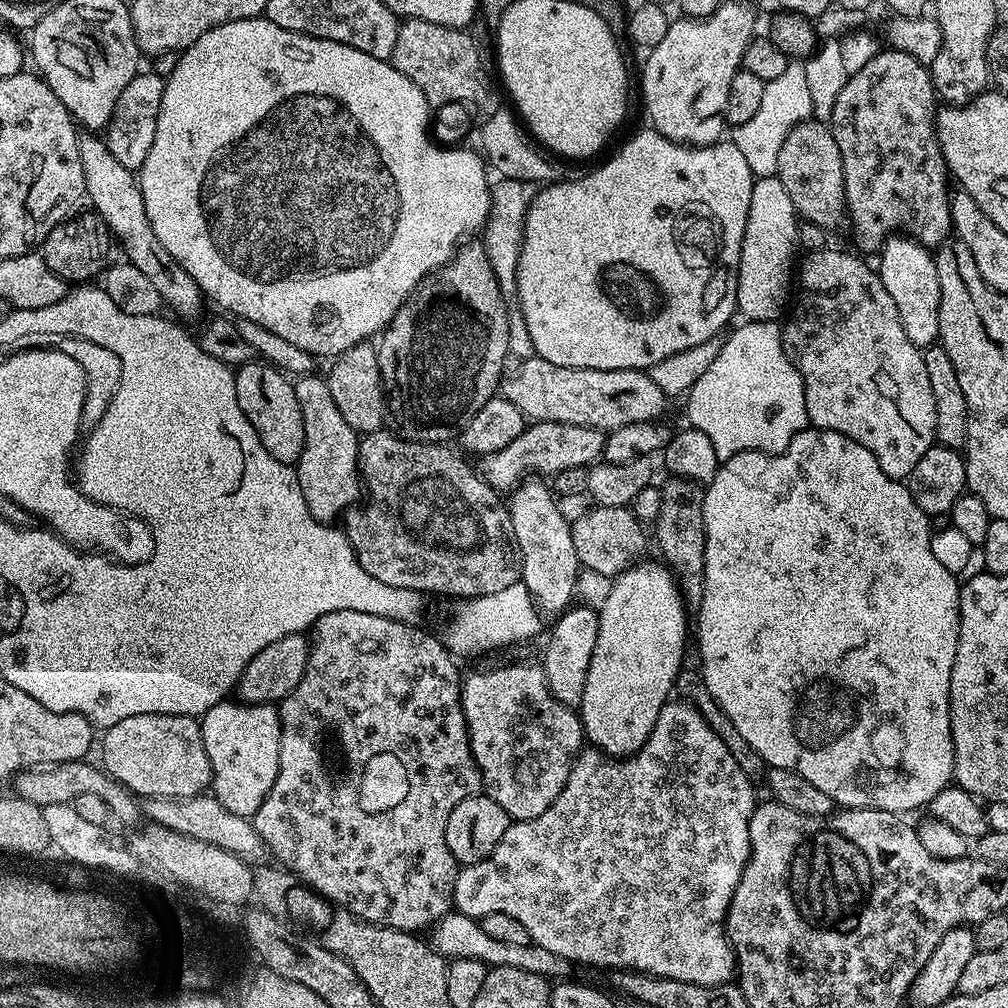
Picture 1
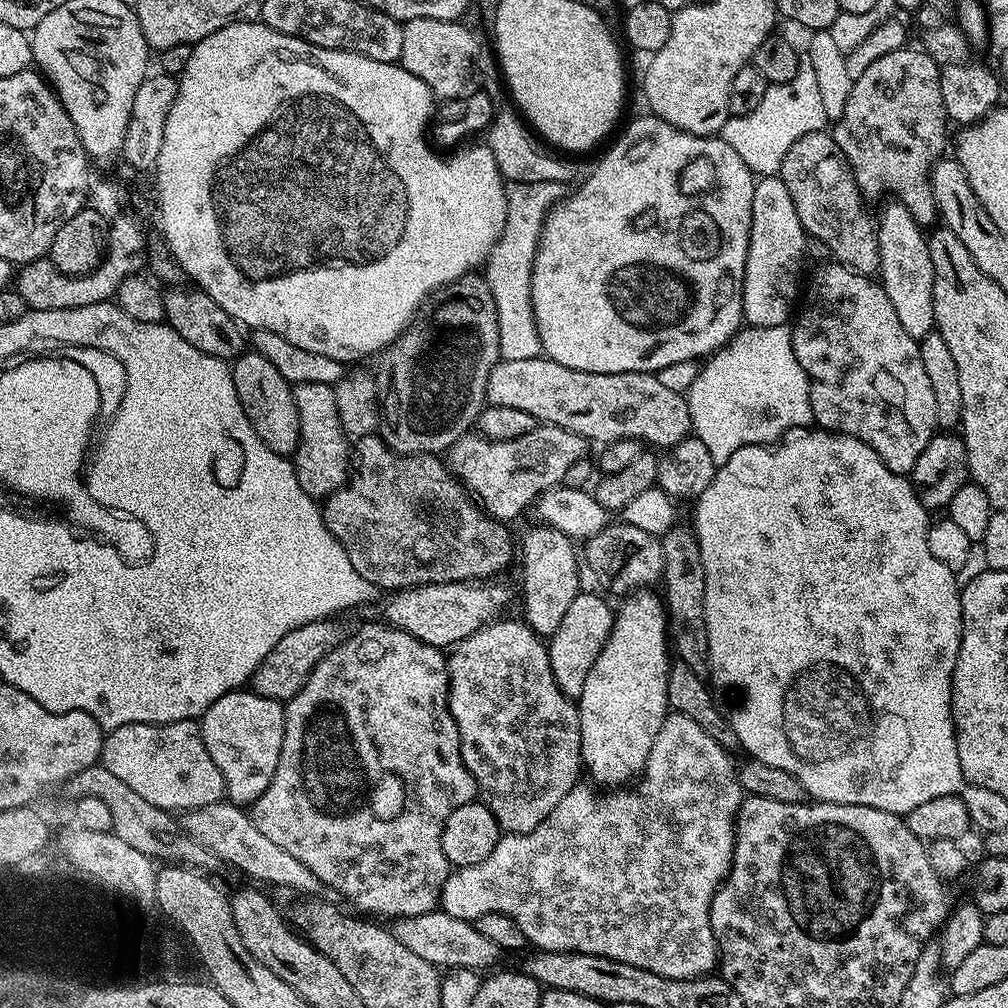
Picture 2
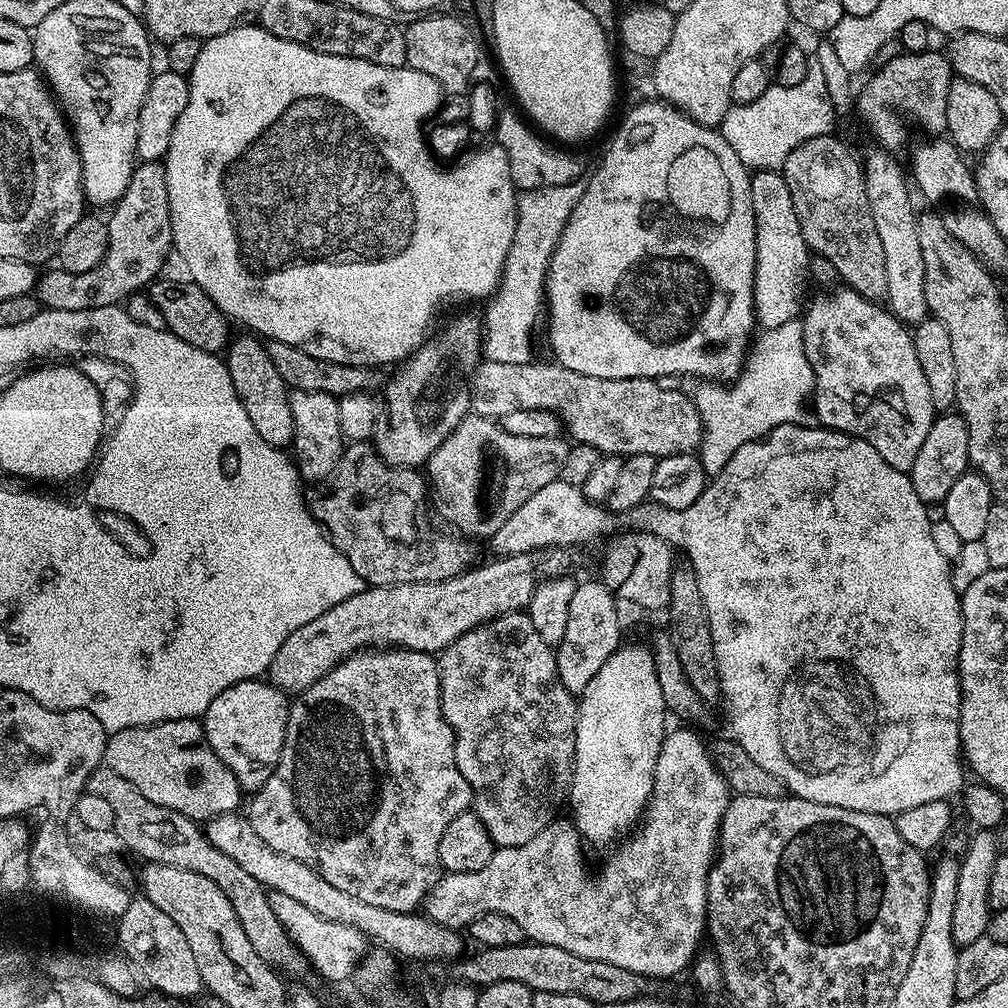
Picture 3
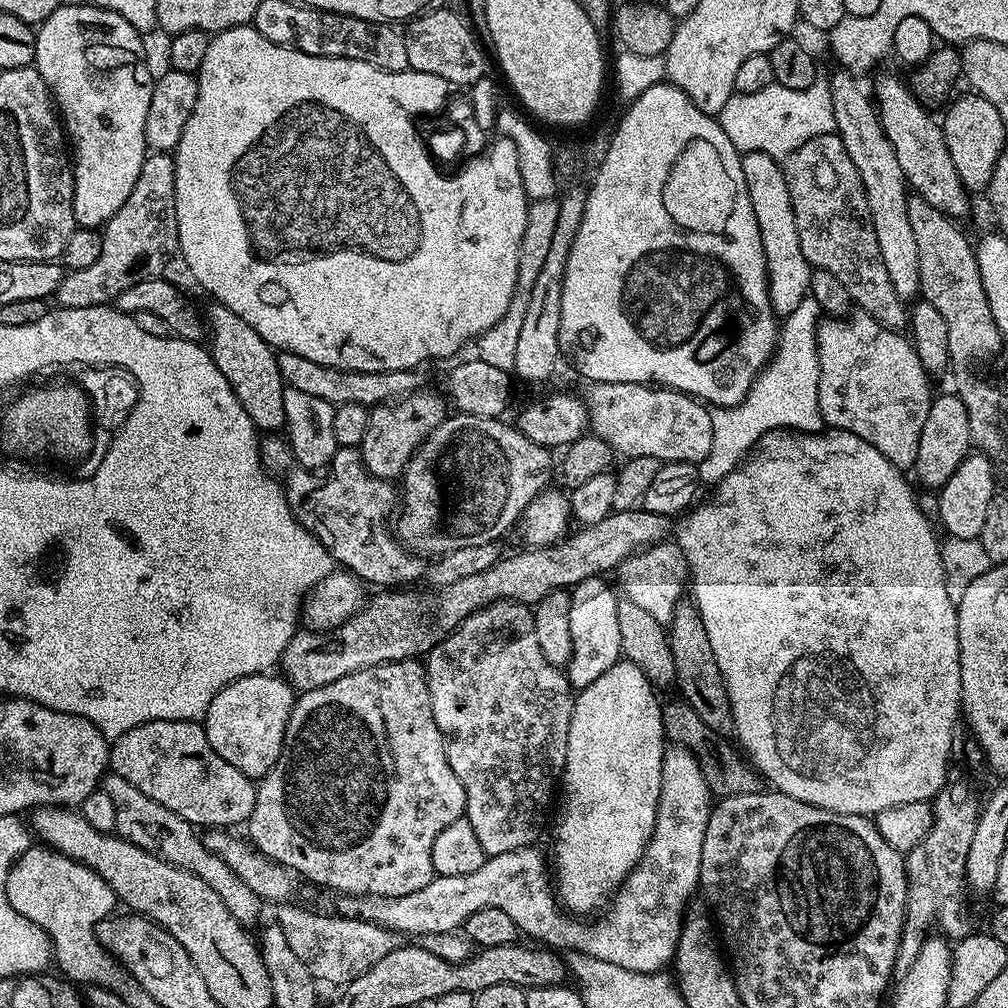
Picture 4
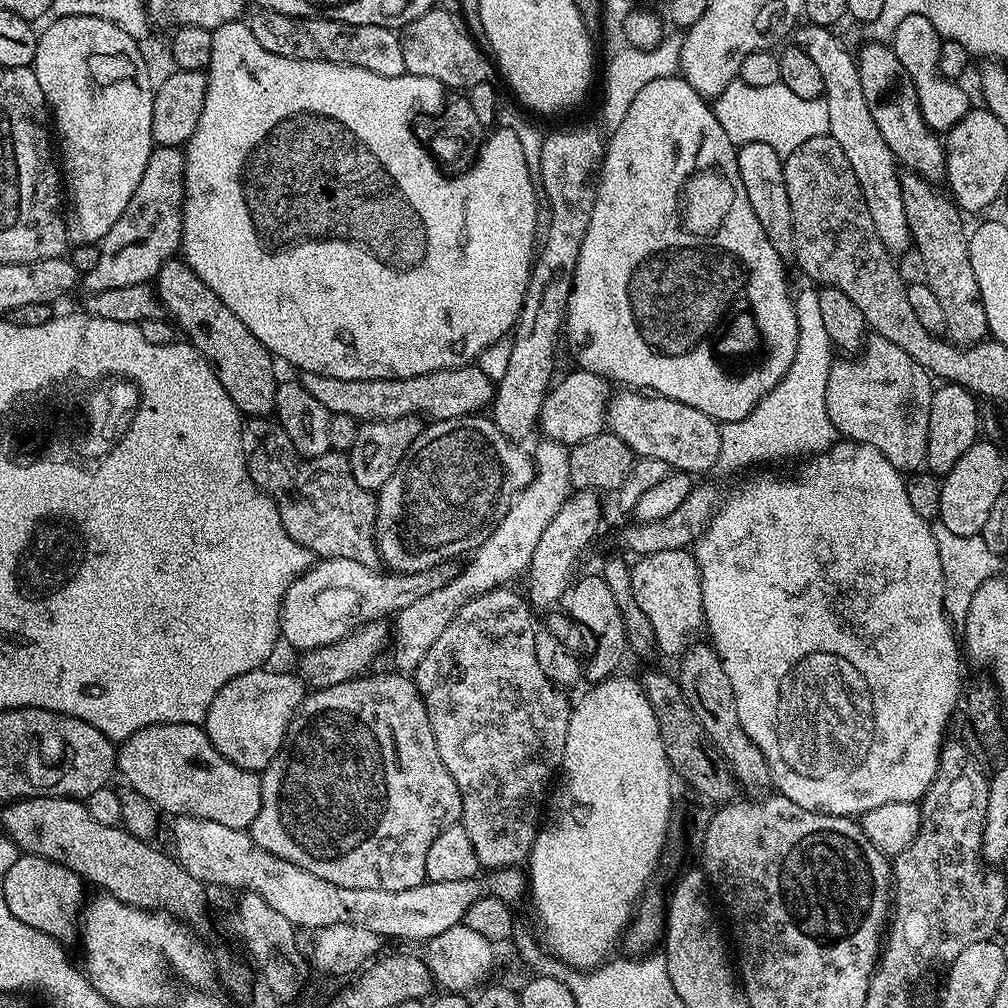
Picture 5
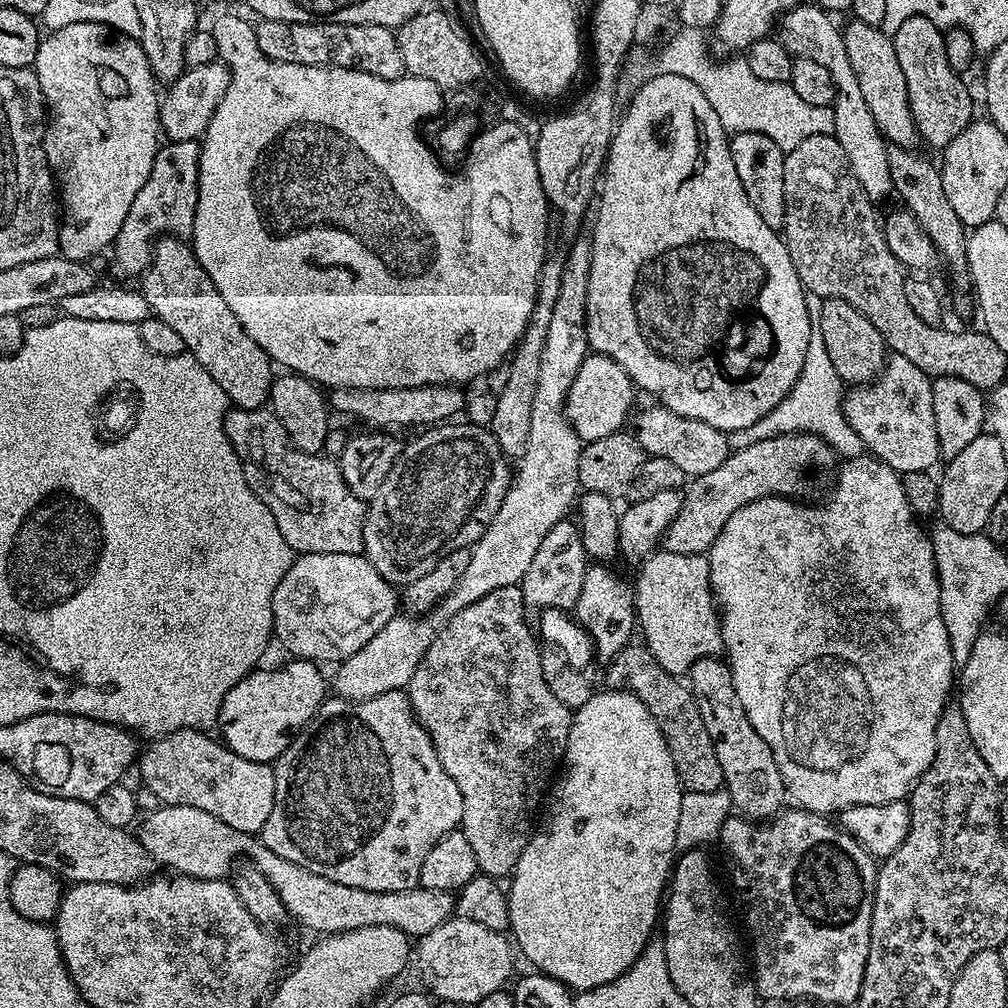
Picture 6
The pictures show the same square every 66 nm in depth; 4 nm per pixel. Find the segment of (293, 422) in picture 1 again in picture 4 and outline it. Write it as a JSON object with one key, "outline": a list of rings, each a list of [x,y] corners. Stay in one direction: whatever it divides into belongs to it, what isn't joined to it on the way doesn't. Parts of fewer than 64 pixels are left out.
{"outline":[[[215,302],[209,305],[206,328],[210,336],[212,332],[212,362],[220,371],[220,376],[226,378],[228,391],[236,395],[238,402],[242,402],[244,414],[251,418],[257,429],[268,434],[283,429],[285,422],[282,394],[286,385],[278,370],[277,353],[273,345],[267,344],[258,334],[258,330],[251,328],[247,322],[242,322],[236,312]]]}

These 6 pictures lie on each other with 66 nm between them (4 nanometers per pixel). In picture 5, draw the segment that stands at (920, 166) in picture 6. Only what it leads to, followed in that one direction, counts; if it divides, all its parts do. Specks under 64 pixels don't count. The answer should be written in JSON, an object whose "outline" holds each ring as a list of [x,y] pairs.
{"outline":[[[901,171],[900,185],[902,210],[906,210],[914,252],[920,255],[920,264],[924,267],[923,279],[930,290],[934,290],[946,314],[947,339],[961,346],[976,344],[989,335],[989,330],[982,294],[978,290],[978,278],[974,278],[974,269],[970,266],[970,232],[967,227],[964,229],[965,217],[957,208],[955,200],[943,191],[940,193],[933,181],[922,178],[917,172]]]}

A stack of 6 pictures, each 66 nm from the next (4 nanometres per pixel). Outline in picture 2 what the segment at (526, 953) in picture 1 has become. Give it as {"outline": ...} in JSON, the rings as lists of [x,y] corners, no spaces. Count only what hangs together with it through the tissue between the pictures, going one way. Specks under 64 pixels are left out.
{"outline":[[[442,910],[417,916],[402,916],[393,924],[396,925],[391,925],[390,930],[396,935],[398,942],[402,942],[402,946],[414,950],[418,958],[426,958],[426,962],[441,970],[454,968],[492,970],[499,965],[496,963],[499,962],[500,956],[502,957],[502,949],[494,942],[490,942],[490,938],[478,934],[473,921],[454,918]]]}

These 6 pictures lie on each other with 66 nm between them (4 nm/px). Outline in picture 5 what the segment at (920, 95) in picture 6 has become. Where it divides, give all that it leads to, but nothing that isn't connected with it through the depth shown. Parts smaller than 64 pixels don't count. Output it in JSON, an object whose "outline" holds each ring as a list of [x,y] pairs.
{"outline":[[[910,14],[909,17],[902,18],[890,41],[898,62],[906,68],[911,81],[914,82],[919,108],[922,110],[927,125],[937,134],[947,133],[972,107],[972,101],[969,100],[967,92],[960,87],[962,85],[940,74],[942,44],[942,37],[931,25],[930,20],[922,14]]]}

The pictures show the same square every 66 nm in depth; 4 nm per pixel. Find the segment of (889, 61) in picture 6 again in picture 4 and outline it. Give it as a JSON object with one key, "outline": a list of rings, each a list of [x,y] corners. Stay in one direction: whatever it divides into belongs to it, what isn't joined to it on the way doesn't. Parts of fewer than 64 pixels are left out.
{"outline":[[[884,72],[876,80],[876,96],[874,92],[874,103],[876,111],[880,118],[880,125],[886,134],[886,138],[894,146],[894,154],[898,154],[898,166],[902,166],[902,174],[904,182],[915,195],[926,198],[926,202],[930,202],[930,206],[934,206],[934,210],[942,210],[942,214],[946,214],[955,220],[962,219],[971,210],[972,204],[968,188],[962,182],[962,178],[958,178],[958,170],[954,166],[954,162],[950,158],[950,150],[946,150],[946,142],[944,141],[944,129],[931,116],[929,109],[921,104],[920,99],[916,97],[915,92],[900,76],[895,76],[892,72]]]}

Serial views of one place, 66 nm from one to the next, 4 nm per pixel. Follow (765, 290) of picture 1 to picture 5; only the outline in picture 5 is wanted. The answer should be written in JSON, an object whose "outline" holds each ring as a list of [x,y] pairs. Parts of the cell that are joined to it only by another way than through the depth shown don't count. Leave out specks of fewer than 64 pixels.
{"outline":[[[746,142],[736,150],[738,158],[738,174],[742,174],[742,187],[746,190],[746,198],[750,198],[750,210],[758,217],[762,230],[766,230],[766,238],[781,254],[792,252],[794,230],[790,214],[790,194],[786,194],[786,174],[784,161],[774,150],[774,146],[766,146],[766,142]]]}

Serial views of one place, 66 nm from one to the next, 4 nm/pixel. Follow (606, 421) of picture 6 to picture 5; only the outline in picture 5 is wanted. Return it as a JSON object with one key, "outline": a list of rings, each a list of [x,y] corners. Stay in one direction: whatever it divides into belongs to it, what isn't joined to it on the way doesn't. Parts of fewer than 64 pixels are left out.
{"outline":[[[575,370],[564,381],[553,383],[542,402],[539,431],[549,440],[557,440],[560,444],[571,446],[578,442],[586,442],[586,438],[594,438],[605,431],[610,399],[609,381],[596,372]]]}

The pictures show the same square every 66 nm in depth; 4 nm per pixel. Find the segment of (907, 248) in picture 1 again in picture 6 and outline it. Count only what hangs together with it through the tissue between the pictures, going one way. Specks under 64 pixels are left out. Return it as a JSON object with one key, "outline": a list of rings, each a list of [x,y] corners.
{"outline":[[[802,2],[796,8],[785,12],[778,21],[778,39],[786,46],[786,50],[796,56],[811,58],[819,62],[828,73],[836,87],[836,97],[831,109],[834,114],[834,135],[846,158],[850,162],[850,170],[854,178],[862,186],[862,190],[874,202],[880,202],[893,195],[890,178],[890,158],[887,140],[878,130],[878,122],[874,122],[874,114],[866,106],[866,98],[858,86],[858,74],[850,67],[850,58],[846,54],[846,42],[843,31],[838,27],[831,15],[815,3]]]}

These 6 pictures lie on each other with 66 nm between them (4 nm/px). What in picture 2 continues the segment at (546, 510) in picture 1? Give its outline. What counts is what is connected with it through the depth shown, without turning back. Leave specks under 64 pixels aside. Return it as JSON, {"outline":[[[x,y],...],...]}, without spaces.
{"outline":[[[547,526],[532,528],[524,536],[524,541],[519,541],[518,556],[524,559],[524,613],[522,619],[529,628],[535,630],[537,636],[541,638],[551,638],[558,630],[558,626],[565,616],[570,602],[582,590],[580,584],[580,572],[576,569],[576,560],[578,564],[578,548],[574,541],[566,534]]]}

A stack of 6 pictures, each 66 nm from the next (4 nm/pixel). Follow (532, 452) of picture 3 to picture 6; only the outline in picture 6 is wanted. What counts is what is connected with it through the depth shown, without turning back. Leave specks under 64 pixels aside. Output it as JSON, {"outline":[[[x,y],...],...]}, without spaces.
{"outline":[[[445,422],[429,427],[417,435],[421,435],[417,440],[412,440],[409,444],[405,443],[401,447],[400,456],[394,462],[390,474],[386,474],[386,482],[382,482],[378,494],[374,494],[374,498],[367,501],[364,514],[364,546],[362,552],[363,555],[368,557],[369,562],[374,566],[374,570],[378,570],[378,574],[382,574],[382,578],[386,578],[394,586],[411,582],[423,572],[429,572],[441,554],[453,552],[455,548],[468,548],[488,528],[488,523],[494,518],[494,514],[498,514],[498,510],[508,493],[508,488],[512,485],[513,465],[508,465],[511,464],[509,457],[500,451],[500,447],[496,439],[492,437],[491,431],[485,425],[483,428],[480,424],[456,423],[460,422]]]}

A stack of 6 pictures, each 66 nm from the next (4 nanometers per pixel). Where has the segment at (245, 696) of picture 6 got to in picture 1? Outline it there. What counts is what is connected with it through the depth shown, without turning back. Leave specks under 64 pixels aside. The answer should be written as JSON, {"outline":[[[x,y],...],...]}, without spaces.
{"outline":[[[215,704],[200,720],[202,742],[212,767],[211,795],[230,814],[253,817],[278,778],[280,714],[271,704]]]}

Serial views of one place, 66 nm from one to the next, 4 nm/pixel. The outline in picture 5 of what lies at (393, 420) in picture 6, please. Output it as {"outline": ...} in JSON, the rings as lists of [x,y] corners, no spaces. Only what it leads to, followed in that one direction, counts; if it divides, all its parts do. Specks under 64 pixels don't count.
{"outline":[[[477,366],[447,368],[414,378],[373,378],[370,380],[347,380],[326,378],[326,374],[305,372],[299,382],[318,398],[330,414],[350,414],[357,422],[370,420],[393,420],[407,416],[419,416],[428,422],[462,418],[480,414],[491,405],[494,382]]]}

